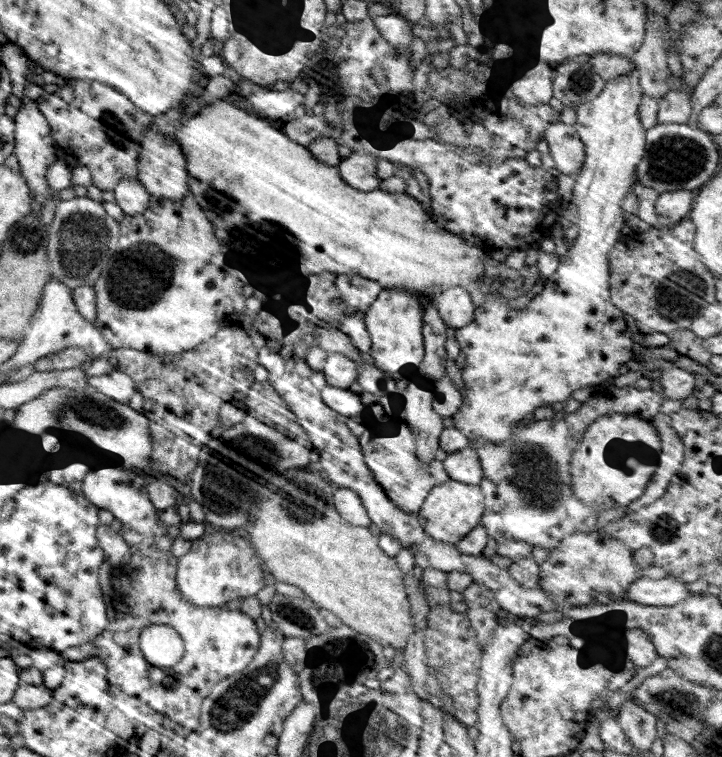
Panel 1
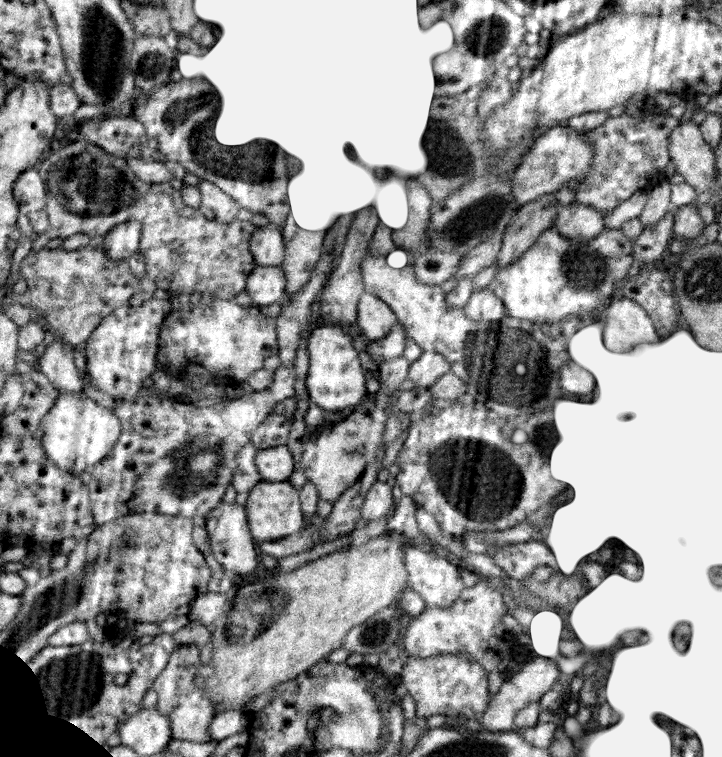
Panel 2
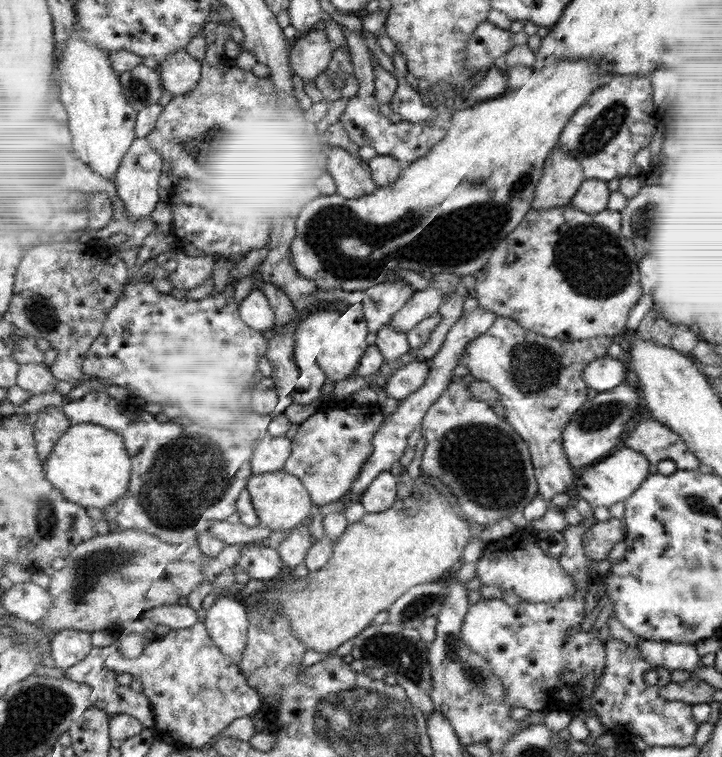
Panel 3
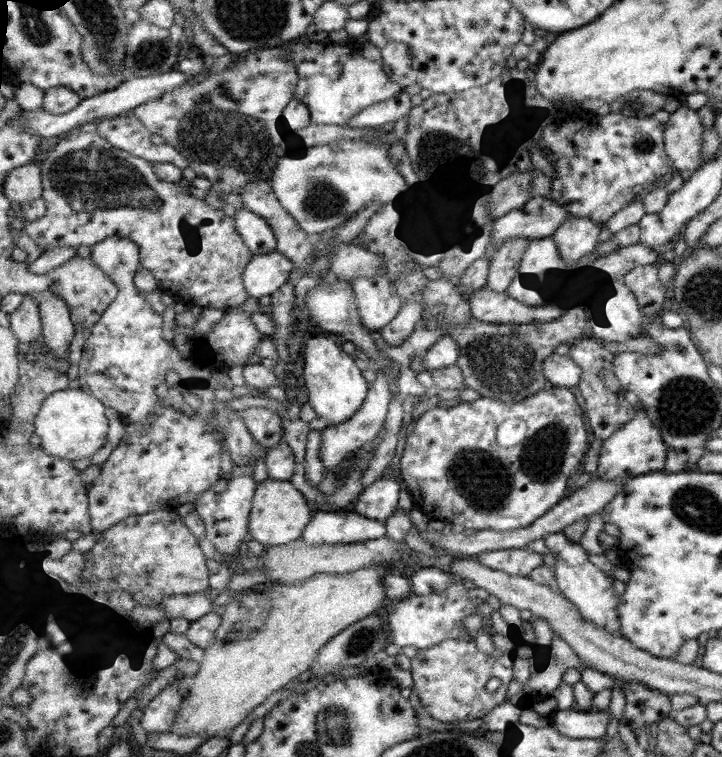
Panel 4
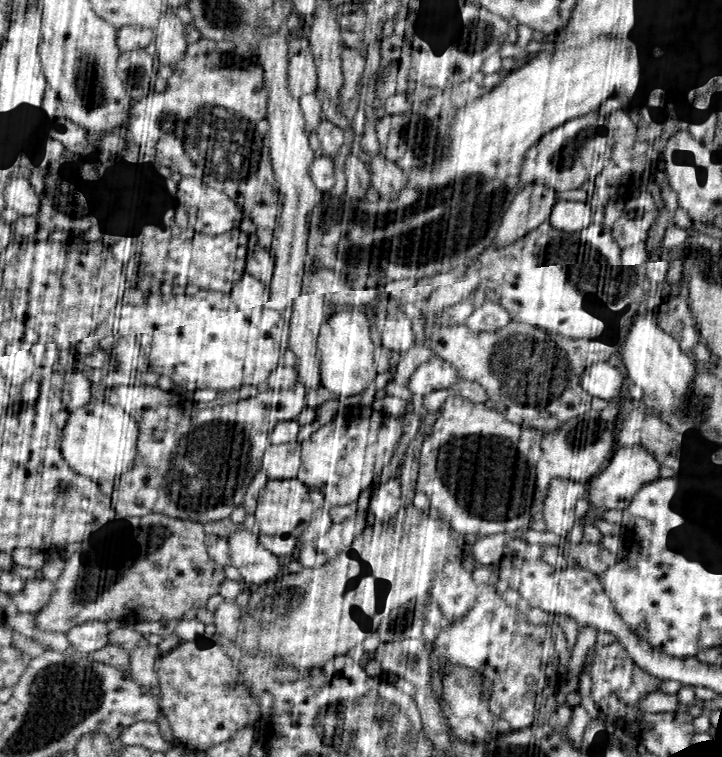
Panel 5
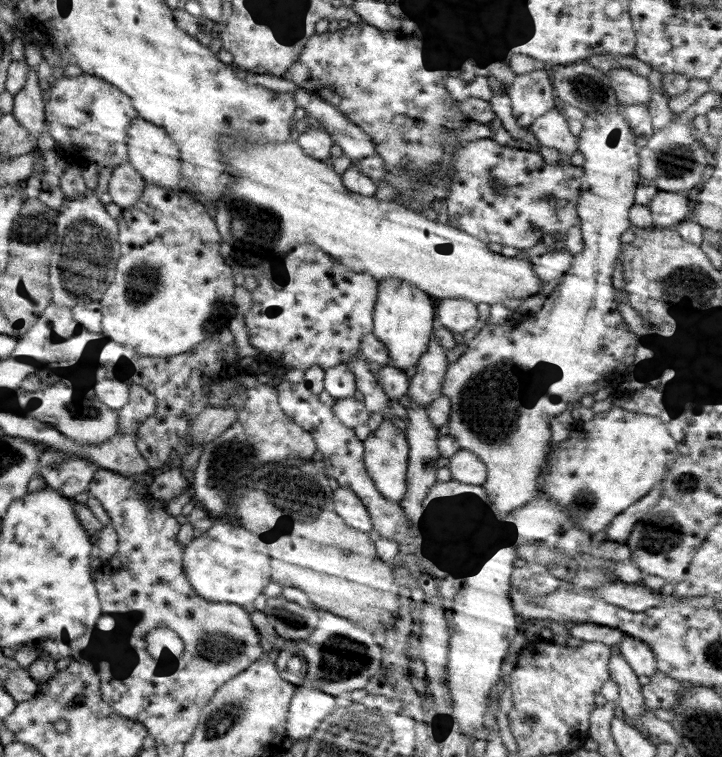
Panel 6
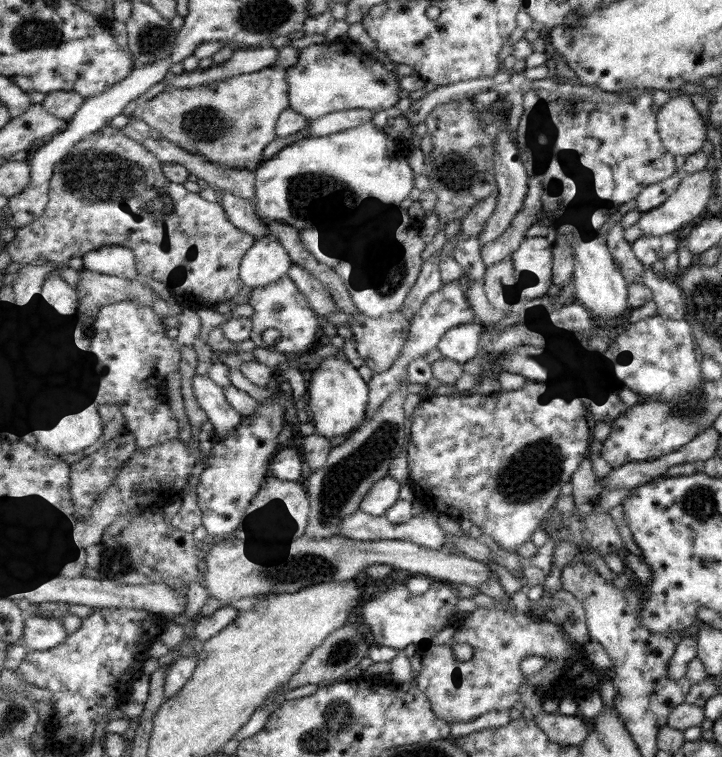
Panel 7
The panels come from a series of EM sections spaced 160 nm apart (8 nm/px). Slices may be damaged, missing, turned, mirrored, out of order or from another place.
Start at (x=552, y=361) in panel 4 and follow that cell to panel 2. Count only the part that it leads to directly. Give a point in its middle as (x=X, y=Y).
(x=579, y=378)

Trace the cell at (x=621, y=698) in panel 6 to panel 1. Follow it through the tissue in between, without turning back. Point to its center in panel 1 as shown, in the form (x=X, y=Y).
(x=638, y=727)

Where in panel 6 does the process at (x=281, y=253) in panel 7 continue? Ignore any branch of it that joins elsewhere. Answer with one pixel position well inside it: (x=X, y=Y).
(x=455, y=316)

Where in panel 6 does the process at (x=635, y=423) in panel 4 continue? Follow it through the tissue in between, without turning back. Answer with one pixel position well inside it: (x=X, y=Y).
(x=142, y=587)

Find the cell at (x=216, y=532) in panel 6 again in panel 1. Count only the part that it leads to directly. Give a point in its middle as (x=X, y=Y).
(x=219, y=567)

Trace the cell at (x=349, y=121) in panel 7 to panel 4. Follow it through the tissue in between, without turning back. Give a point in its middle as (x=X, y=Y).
(x=393, y=110)

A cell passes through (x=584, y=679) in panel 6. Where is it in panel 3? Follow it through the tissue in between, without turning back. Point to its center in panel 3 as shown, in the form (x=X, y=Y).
(x=196, y=693)

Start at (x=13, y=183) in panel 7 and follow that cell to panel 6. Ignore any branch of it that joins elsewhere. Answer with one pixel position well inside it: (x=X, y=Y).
(x=667, y=208)

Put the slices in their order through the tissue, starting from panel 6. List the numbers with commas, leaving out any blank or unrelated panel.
6, 1, 3, 5, 2, 4, 7

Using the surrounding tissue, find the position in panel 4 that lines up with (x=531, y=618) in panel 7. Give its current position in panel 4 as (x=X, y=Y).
(x=531, y=618)

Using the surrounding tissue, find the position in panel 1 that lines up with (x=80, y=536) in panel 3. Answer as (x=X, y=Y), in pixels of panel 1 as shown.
(x=634, y=526)

